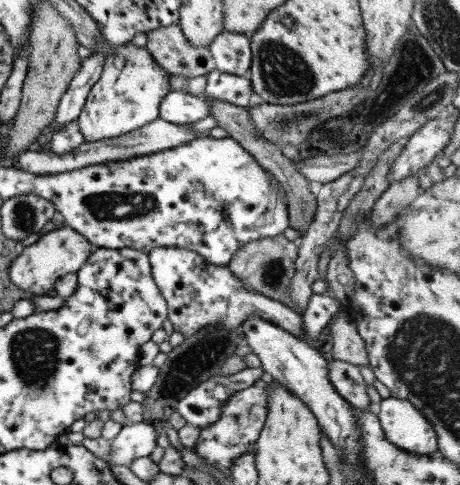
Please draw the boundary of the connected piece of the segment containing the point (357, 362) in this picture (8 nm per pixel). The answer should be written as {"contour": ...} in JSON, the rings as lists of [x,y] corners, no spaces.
{"contour":[[[342,312],[333,323],[329,323],[331,335],[331,357],[359,367],[368,363],[364,341],[356,332],[356,326]]]}

